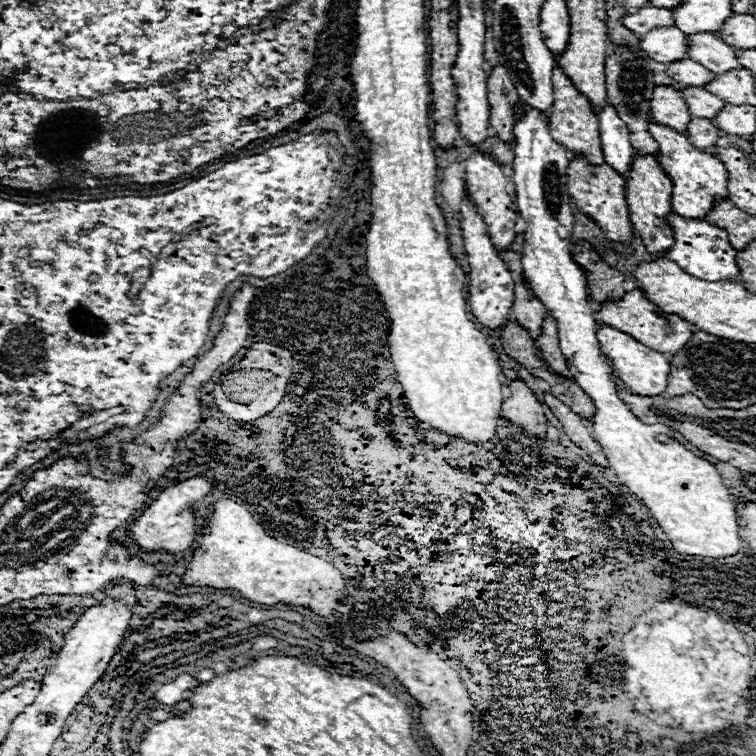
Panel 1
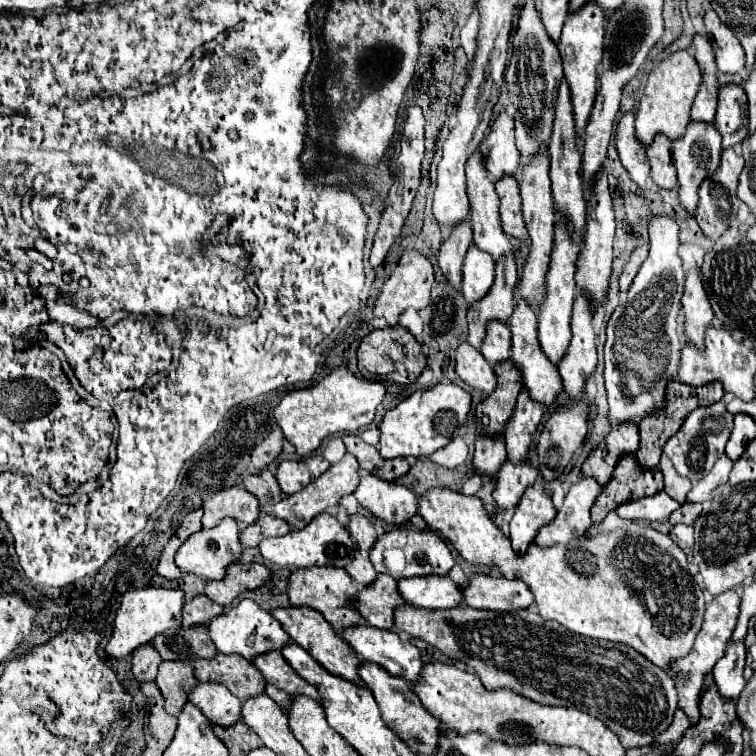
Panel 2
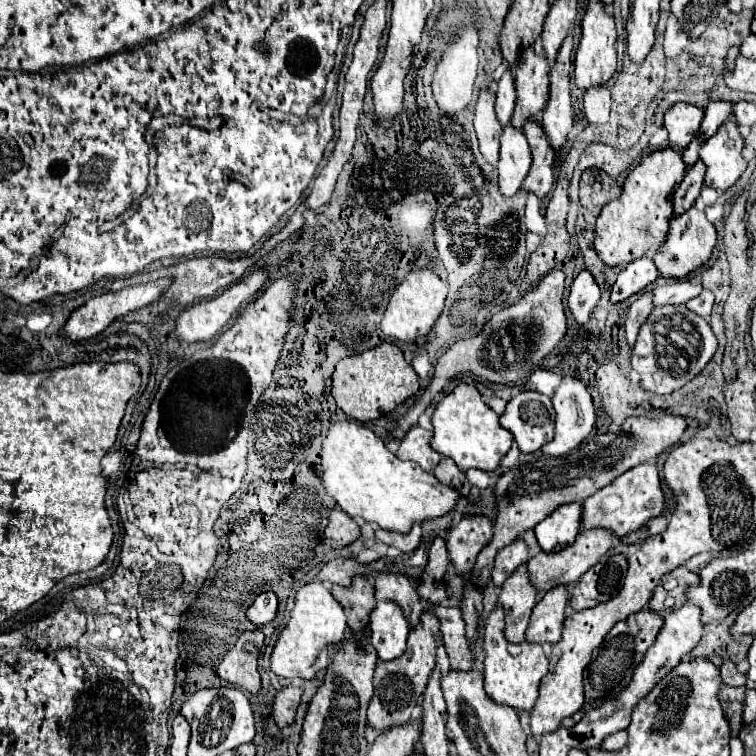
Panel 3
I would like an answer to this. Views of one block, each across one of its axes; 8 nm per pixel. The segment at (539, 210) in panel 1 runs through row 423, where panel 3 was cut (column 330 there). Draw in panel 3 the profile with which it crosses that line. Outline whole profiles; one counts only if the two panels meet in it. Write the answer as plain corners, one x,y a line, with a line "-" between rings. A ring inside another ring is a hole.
312,580
304,584
296,592
294,608
290,612
290,620
280,632
276,646
270,656
270,668
274,674
284,678
314,678
322,668
328,666
326,644
336,644
346,634
346,616
338,600
330,594
328,586
320,580

